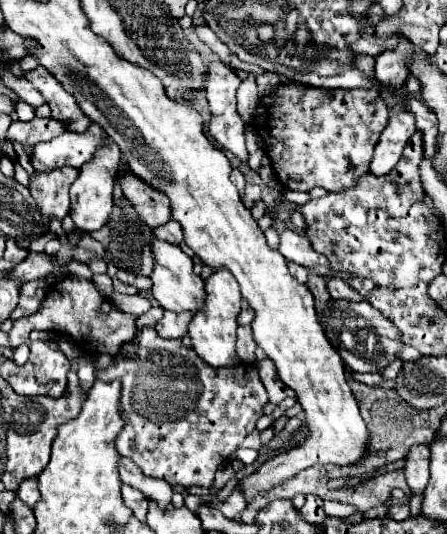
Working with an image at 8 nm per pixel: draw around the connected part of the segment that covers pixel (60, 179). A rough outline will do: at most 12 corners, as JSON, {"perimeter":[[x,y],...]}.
{"perimeter":[[79,169],[33,173],[29,191],[45,227],[69,213],[69,187]]}

